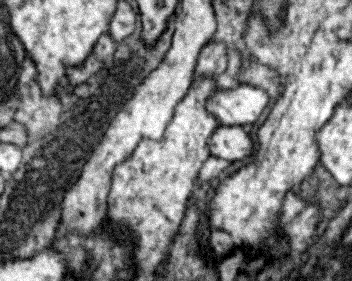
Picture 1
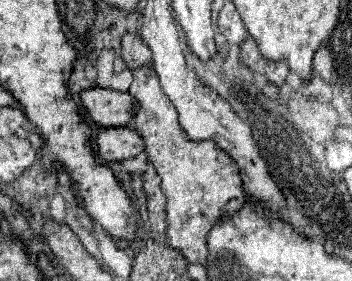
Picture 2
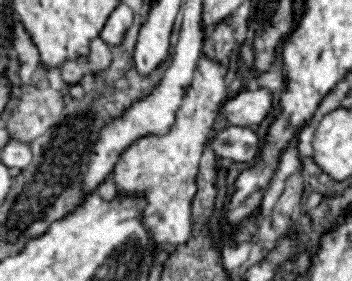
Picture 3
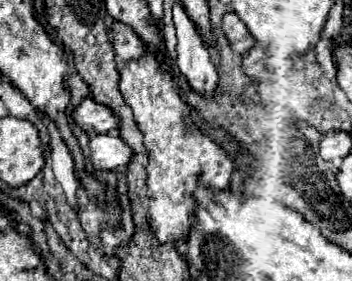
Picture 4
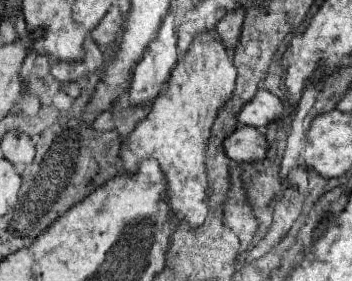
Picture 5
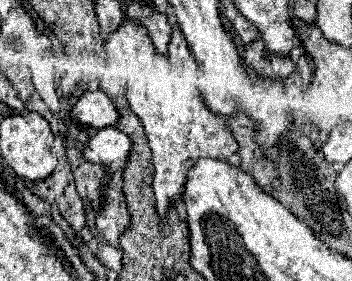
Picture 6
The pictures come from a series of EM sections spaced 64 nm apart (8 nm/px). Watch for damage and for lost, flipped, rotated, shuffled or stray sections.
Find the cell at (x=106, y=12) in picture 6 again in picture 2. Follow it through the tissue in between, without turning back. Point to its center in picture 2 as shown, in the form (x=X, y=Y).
(x=135, y=52)

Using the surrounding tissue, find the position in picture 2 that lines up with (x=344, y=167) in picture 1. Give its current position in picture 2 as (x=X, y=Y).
(x=7, y=167)

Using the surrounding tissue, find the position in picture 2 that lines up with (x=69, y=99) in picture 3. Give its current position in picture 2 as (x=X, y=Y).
(x=282, y=99)

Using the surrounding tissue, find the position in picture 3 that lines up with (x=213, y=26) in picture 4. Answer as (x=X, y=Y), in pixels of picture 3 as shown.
(x=137, y=19)

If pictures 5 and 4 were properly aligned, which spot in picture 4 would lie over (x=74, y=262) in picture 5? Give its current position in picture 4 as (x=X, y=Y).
(x=275, y=254)

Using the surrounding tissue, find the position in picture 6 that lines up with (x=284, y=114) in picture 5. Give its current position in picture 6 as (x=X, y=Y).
(x=75, y=115)

